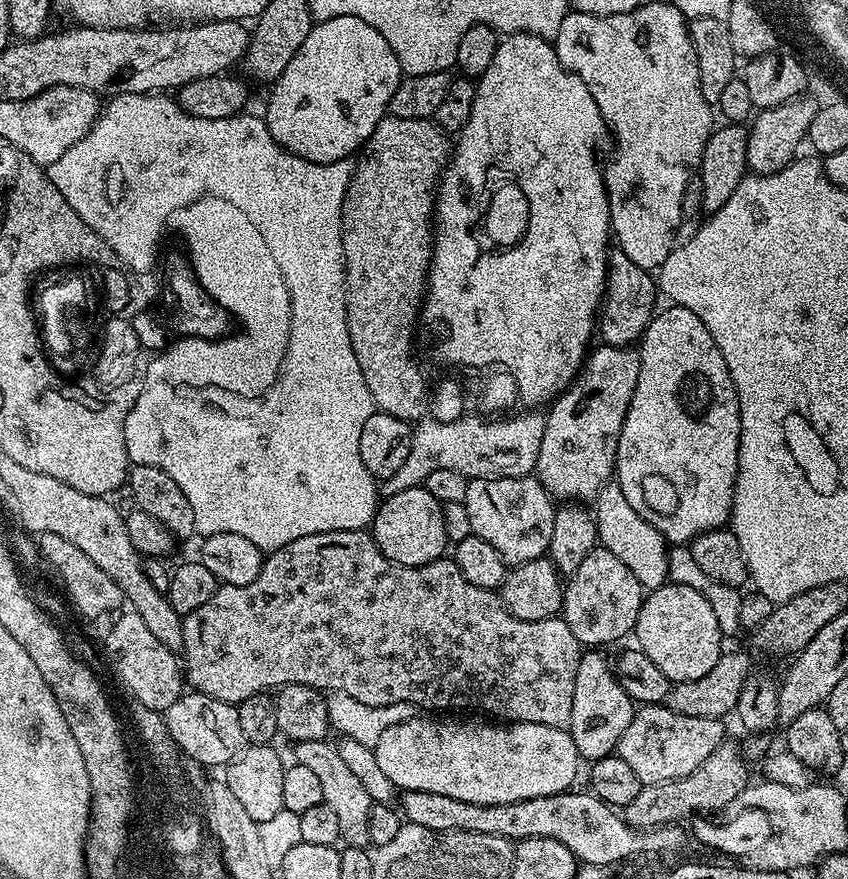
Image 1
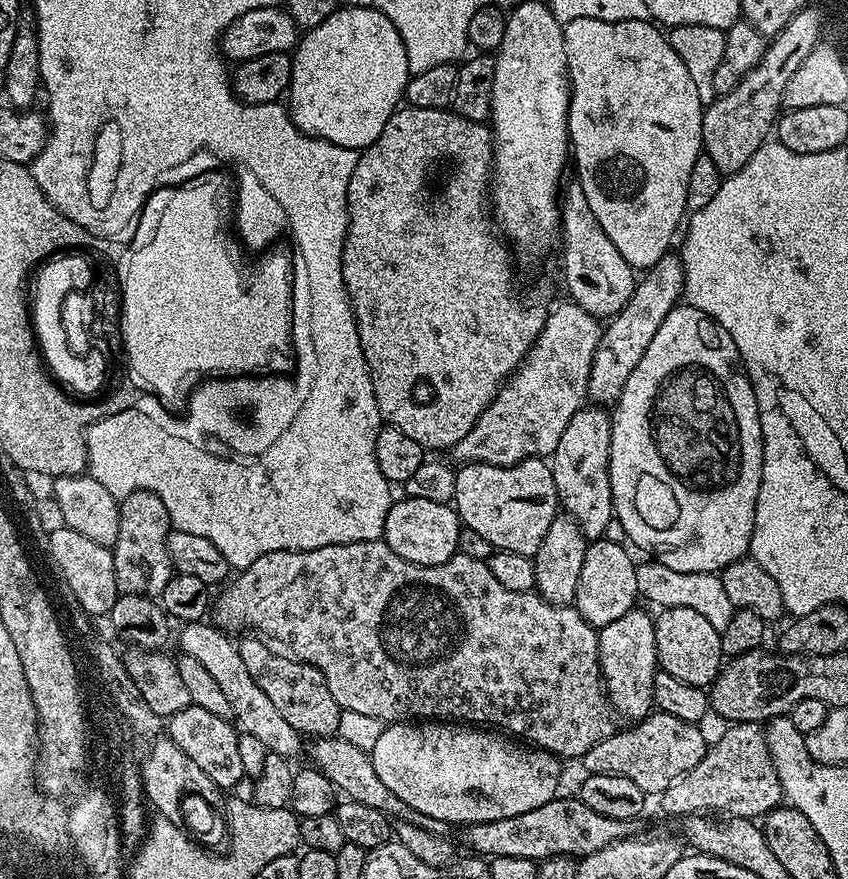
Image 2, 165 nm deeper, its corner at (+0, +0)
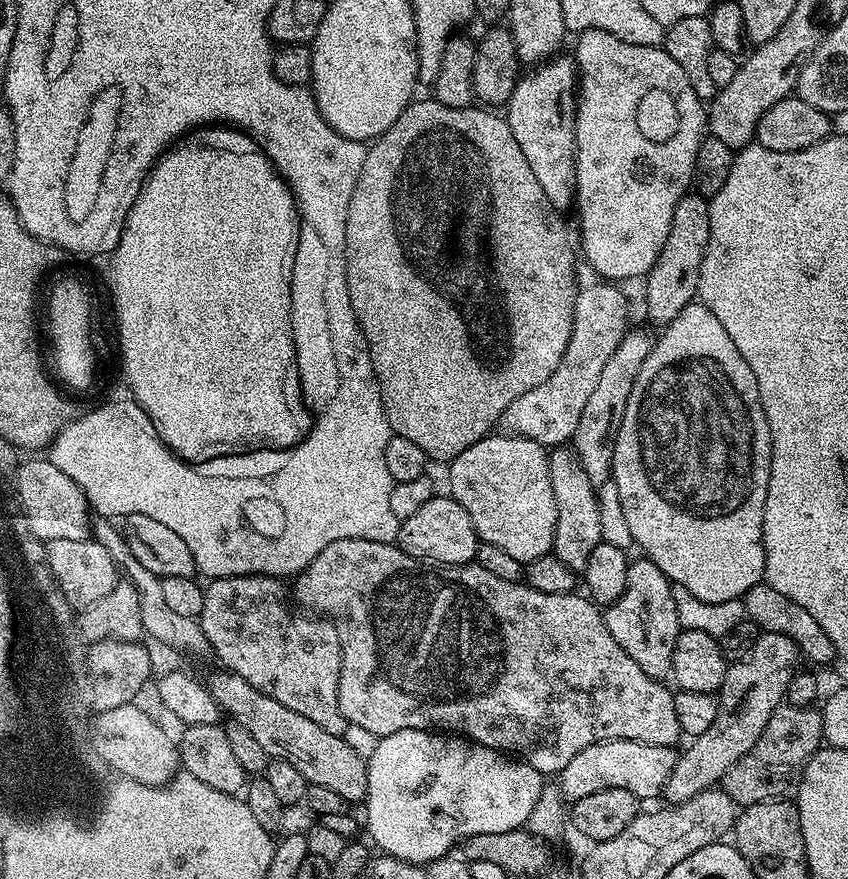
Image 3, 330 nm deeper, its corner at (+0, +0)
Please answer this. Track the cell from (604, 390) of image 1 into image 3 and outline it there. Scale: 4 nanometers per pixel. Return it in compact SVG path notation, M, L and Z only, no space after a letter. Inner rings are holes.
M699 194L684 196L674 206L674 218L670 218L670 234L666 234L666 242L649 270L644 284L644 304L648 307L648 316L657 326L668 324L688 304L697 299L700 286L700 267L702 258L706 254L706 246L710 240L710 214L708 213L708 200Z

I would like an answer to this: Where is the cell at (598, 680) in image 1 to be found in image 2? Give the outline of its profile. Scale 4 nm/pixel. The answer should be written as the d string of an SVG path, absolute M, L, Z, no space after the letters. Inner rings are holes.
M643 607L631 608L622 618L610 622L610 626L599 629L598 650L600 651L600 675L604 678L604 690L611 704L613 713L617 717L625 716L625 721L639 722L653 711L654 705L654 674L658 670L656 658L656 643L654 642L654 626L656 625L653 613L643 612Z

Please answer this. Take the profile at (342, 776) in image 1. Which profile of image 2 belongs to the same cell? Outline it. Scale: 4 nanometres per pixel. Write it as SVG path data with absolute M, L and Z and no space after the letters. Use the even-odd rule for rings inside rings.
M188 622L181 628L184 629L180 632L179 651L185 656L198 658L198 662L206 666L207 672L214 677L214 682L218 682L224 697L230 701L232 720L238 725L239 731L254 734L254 738L260 739L262 746L266 746L268 753L273 752L285 758L298 755L302 733L294 730L294 726L290 726L290 722L286 722L286 718L278 714L277 708L271 704L270 698L266 698L266 693L259 688L258 682L250 678L250 670L246 670L246 665L242 663L242 654L233 637L208 622Z

